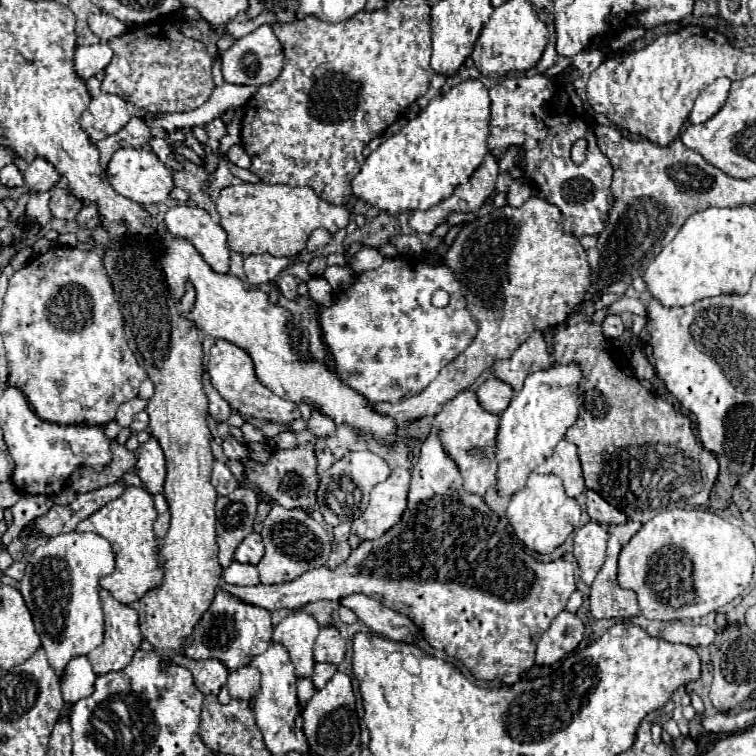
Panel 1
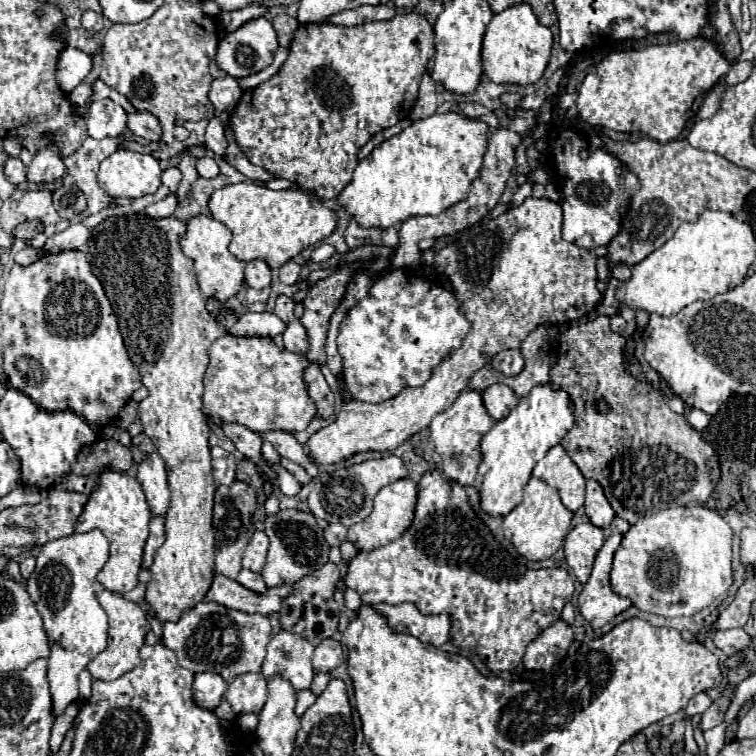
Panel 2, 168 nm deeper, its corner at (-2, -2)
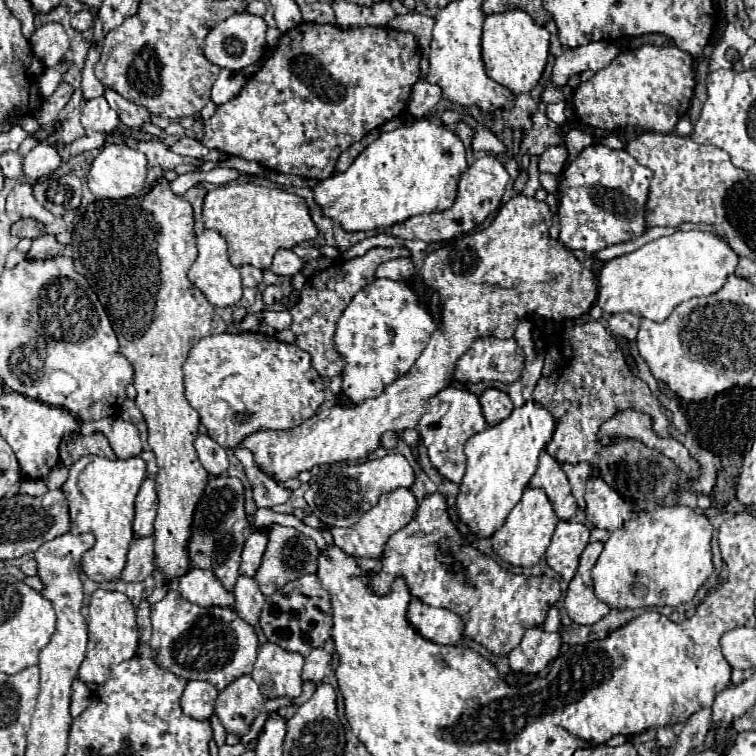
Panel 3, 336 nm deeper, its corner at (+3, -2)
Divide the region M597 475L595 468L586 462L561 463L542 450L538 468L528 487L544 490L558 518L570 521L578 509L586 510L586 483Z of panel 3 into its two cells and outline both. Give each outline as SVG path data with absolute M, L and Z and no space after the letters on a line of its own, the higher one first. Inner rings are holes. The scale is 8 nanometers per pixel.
M546 450L540 453L538 468L534 476L530 478L528 487L539 488L546 492L554 512L561 521L570 521L579 509L561 462L552 458Z
M582 462L580 464L565 464L561 463L564 472L568 476L569 484L571 486L571 492L576 497L576 502L580 510L586 510L585 492L586 483L588 483L592 477L598 475L593 466Z

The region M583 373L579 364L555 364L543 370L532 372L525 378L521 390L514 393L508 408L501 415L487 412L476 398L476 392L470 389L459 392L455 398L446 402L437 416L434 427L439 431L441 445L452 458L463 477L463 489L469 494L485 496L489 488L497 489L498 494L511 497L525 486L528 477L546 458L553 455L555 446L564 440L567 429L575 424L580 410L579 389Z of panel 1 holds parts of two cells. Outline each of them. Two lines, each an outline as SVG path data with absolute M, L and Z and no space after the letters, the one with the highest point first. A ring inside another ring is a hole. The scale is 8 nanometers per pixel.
M571 362L568 364L555 364L543 370L532 372L525 378L521 390L514 393L508 408L500 415L499 428L497 433L497 482L498 494L511 497L525 486L528 477L535 468L542 464L546 458L553 455L555 446L559 441L564 440L567 429L575 424L580 410L579 389L583 373L579 364Z
M470 389L459 392L455 398L446 402L437 416L434 427L439 431L441 445L452 458L463 477L463 489L469 494L485 496L489 488L496 487L497 482L497 433L500 415L487 412L476 398L476 392Z

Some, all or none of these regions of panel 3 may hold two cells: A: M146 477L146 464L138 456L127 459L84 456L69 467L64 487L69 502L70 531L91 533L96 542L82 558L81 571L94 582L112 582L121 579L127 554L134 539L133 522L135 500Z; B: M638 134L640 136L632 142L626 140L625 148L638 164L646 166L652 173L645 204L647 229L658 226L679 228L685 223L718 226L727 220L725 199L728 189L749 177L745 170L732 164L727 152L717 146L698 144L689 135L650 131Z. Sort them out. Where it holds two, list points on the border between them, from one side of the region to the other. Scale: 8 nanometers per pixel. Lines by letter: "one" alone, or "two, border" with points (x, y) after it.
A: one
B: one

